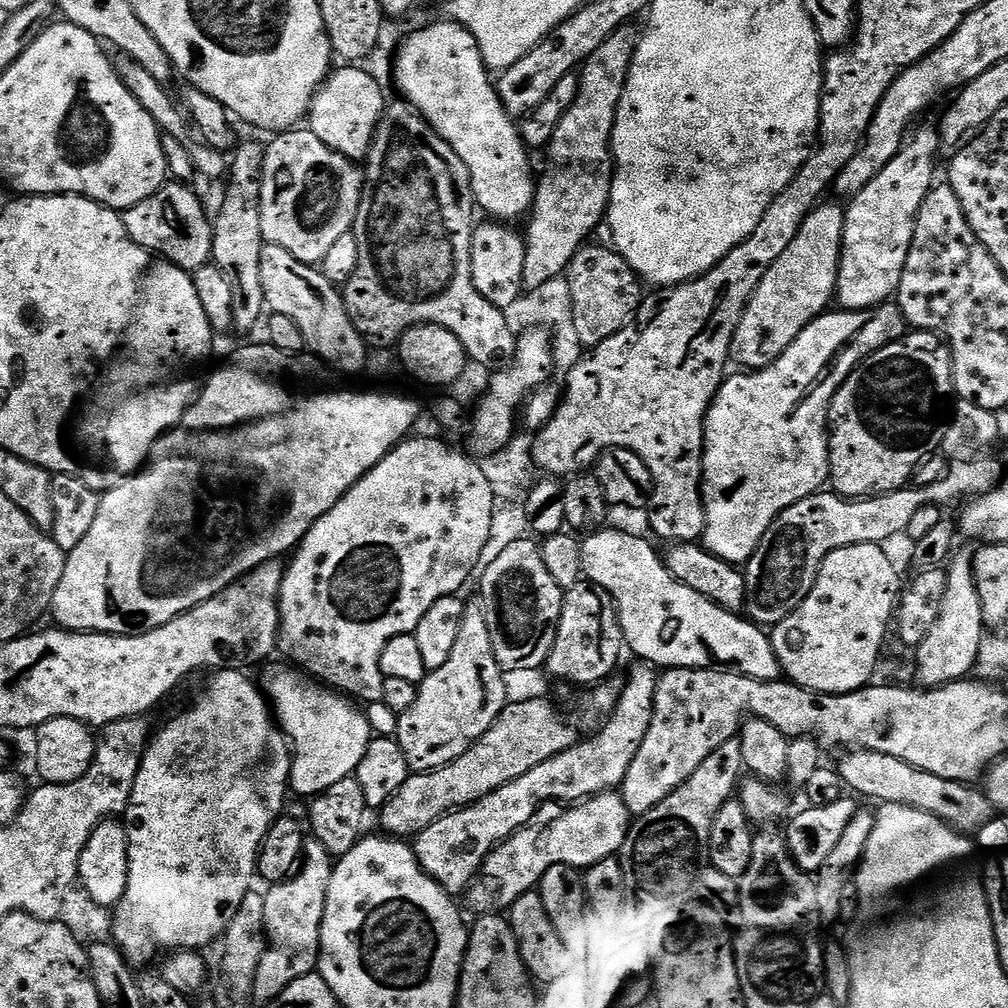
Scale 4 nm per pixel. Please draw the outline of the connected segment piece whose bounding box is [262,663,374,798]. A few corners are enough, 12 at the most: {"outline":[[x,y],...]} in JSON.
{"outline":[[265,670],[290,741],[291,791],[355,773],[374,733],[349,697],[307,671]]}

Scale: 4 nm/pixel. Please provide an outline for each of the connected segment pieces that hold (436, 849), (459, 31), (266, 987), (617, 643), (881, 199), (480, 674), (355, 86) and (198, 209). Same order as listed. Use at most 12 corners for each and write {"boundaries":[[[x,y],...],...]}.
{"boundaries":[[[636,662],[595,734],[414,837],[420,868],[467,893],[547,800],[619,789],[658,672]],[[470,30],[412,32],[396,84],[466,166],[473,201],[516,222],[530,149]],[[305,839],[298,871],[264,892],[251,997],[267,1006],[317,971],[334,858]],[[582,578],[564,594],[546,672],[595,686],[624,635],[612,596]],[[917,127],[847,201],[835,295],[896,295],[939,131]],[[469,603],[394,739],[412,772],[454,762],[509,703]],[[360,66],[321,84],[307,127],[330,150],[363,161],[386,107]],[[165,182],[122,219],[133,242],[189,274],[211,261],[212,220]]]}

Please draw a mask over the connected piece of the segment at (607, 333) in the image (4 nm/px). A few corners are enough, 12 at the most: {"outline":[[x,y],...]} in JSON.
{"outline":[[615,247],[566,269],[584,350],[633,323],[642,281]]}

